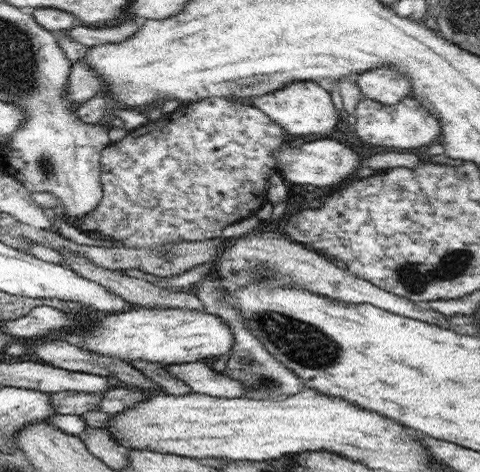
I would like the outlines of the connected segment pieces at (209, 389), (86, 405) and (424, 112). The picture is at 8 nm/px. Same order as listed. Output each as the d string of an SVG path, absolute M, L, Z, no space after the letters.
M187 362L170 364L166 371L182 380L187 390L220 398L240 398L246 394L246 387L239 380L215 371L210 362Z
M62 391L50 395L56 414L81 415L100 408L100 399L104 394L98 392Z
M409 95L395 105L385 105L365 96L354 109L355 131L359 138L374 146L392 146L394 148L420 148L435 142L440 136L440 121L416 98Z

